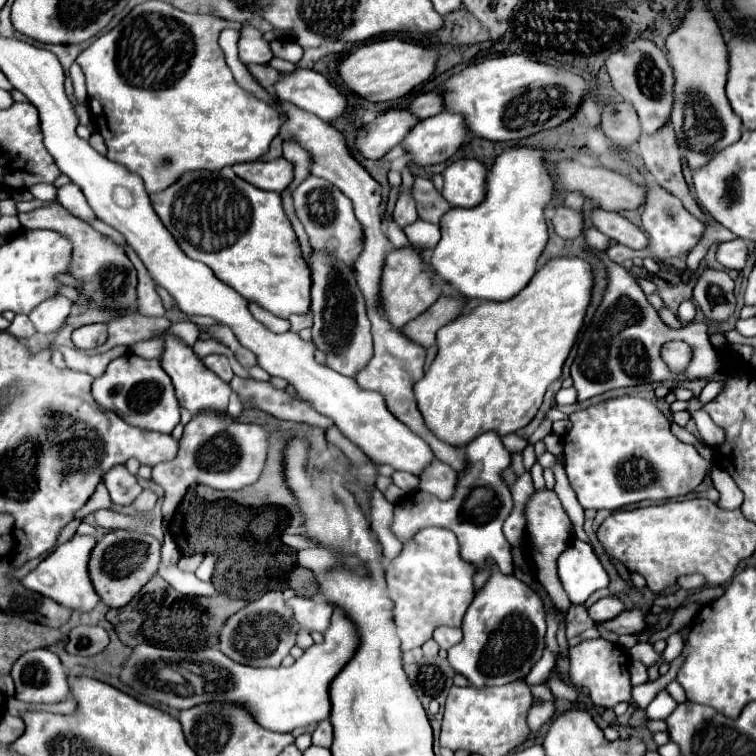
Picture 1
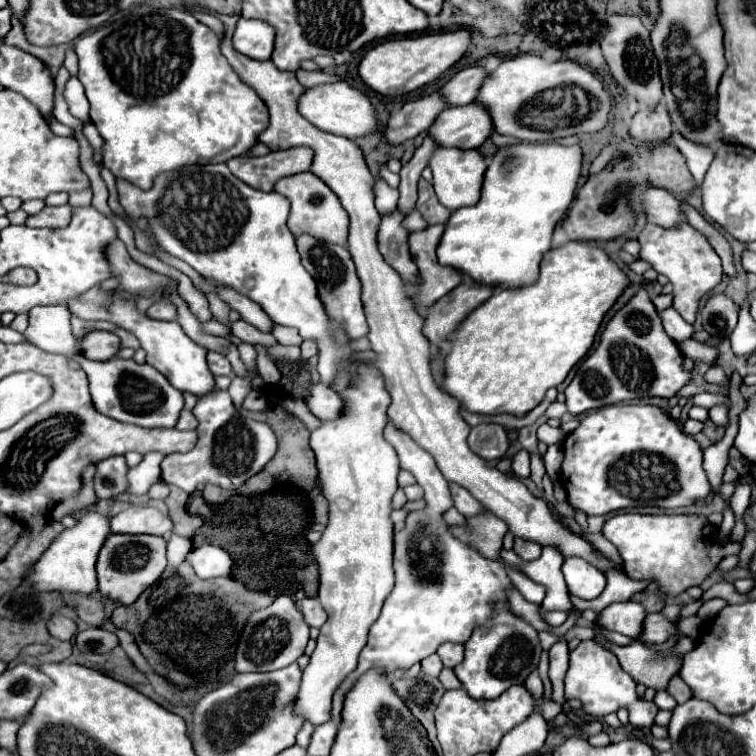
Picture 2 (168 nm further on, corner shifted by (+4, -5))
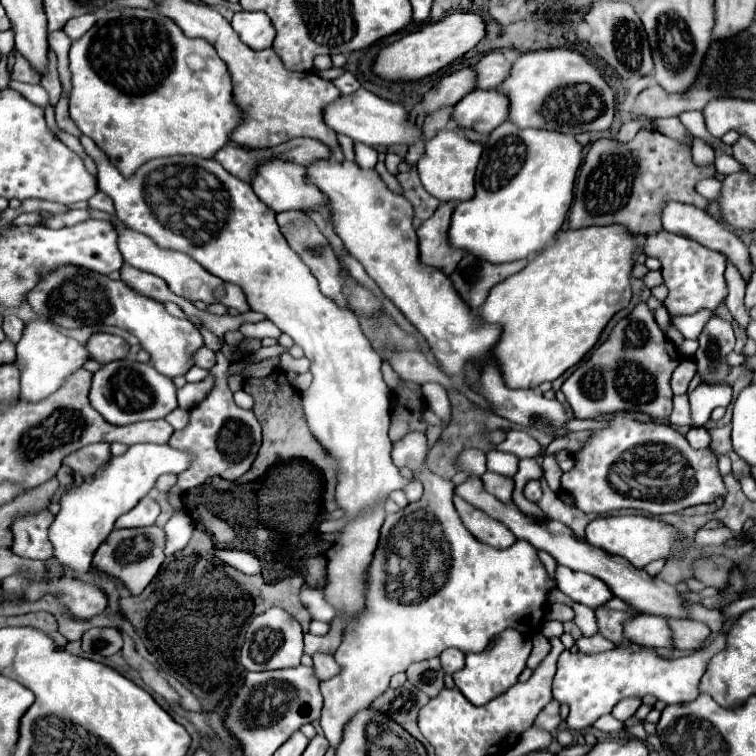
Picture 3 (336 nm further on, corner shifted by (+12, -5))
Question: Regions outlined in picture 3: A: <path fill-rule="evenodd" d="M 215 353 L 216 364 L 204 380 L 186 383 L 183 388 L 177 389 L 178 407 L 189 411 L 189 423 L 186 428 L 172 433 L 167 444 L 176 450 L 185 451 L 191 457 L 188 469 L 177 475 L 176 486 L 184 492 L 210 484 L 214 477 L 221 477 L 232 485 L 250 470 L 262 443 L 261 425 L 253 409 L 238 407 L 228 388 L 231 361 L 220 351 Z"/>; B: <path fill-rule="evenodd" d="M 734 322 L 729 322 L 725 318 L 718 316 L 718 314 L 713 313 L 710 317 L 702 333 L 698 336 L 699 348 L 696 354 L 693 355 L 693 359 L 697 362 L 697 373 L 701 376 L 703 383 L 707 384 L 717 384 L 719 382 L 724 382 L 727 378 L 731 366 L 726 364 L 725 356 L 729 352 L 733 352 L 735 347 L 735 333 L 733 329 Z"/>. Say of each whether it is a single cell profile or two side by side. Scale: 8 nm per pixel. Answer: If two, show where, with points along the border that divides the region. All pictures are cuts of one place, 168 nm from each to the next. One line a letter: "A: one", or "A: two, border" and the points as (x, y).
A: two, border (209, 374), (214, 379), (214, 385), (189, 411)
B: one

